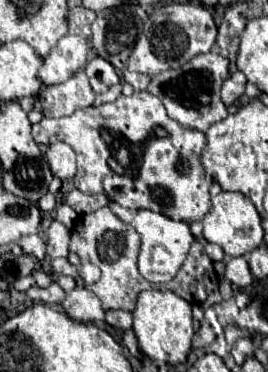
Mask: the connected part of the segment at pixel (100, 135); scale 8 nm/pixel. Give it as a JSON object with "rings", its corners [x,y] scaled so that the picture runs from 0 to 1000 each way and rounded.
{"rings":[[[552,245],[493,250],[485,261],[440,261],[418,277],[388,277],[373,288],[321,288],[276,298],[254,315],[194,320],[164,315],[149,331],[119,336],[119,368],[134,384],[254,384],[291,427],[291,460],[276,470],[276,497],[321,524],[381,519],[410,540],[470,556],[470,562],[552,562],[604,573],[649,594],[724,599],[754,594],[754,583],[784,567],[784,497],[791,481],[769,470],[746,438],[746,411],[769,390],[769,363],[731,347],[694,347],[664,336],[649,320],[619,309],[604,272]]]}

